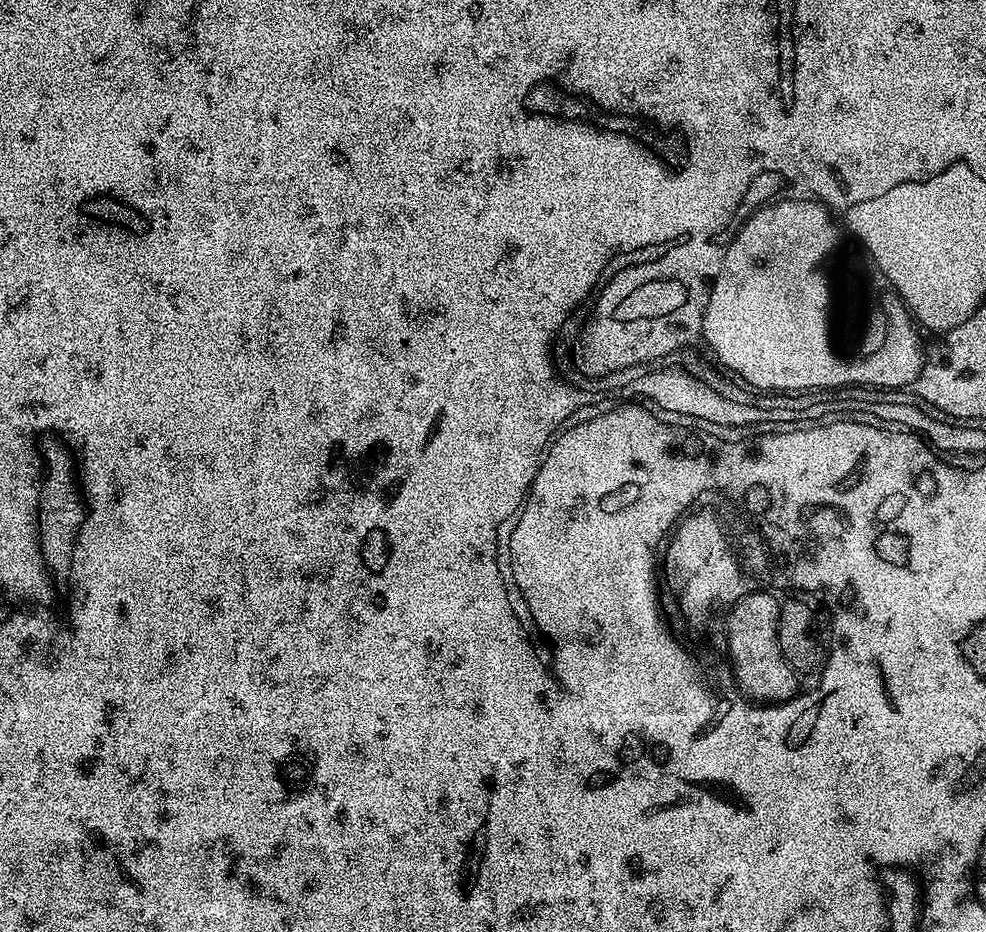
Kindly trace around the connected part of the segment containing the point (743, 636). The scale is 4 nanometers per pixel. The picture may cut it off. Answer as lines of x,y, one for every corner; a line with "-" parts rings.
773,594
744,596
726,616
726,655
736,677
736,687
747,690
751,696
764,696
764,701
784,700
784,696
793,696
802,687
790,662
782,658
782,650
778,647
776,627
781,619
782,605

